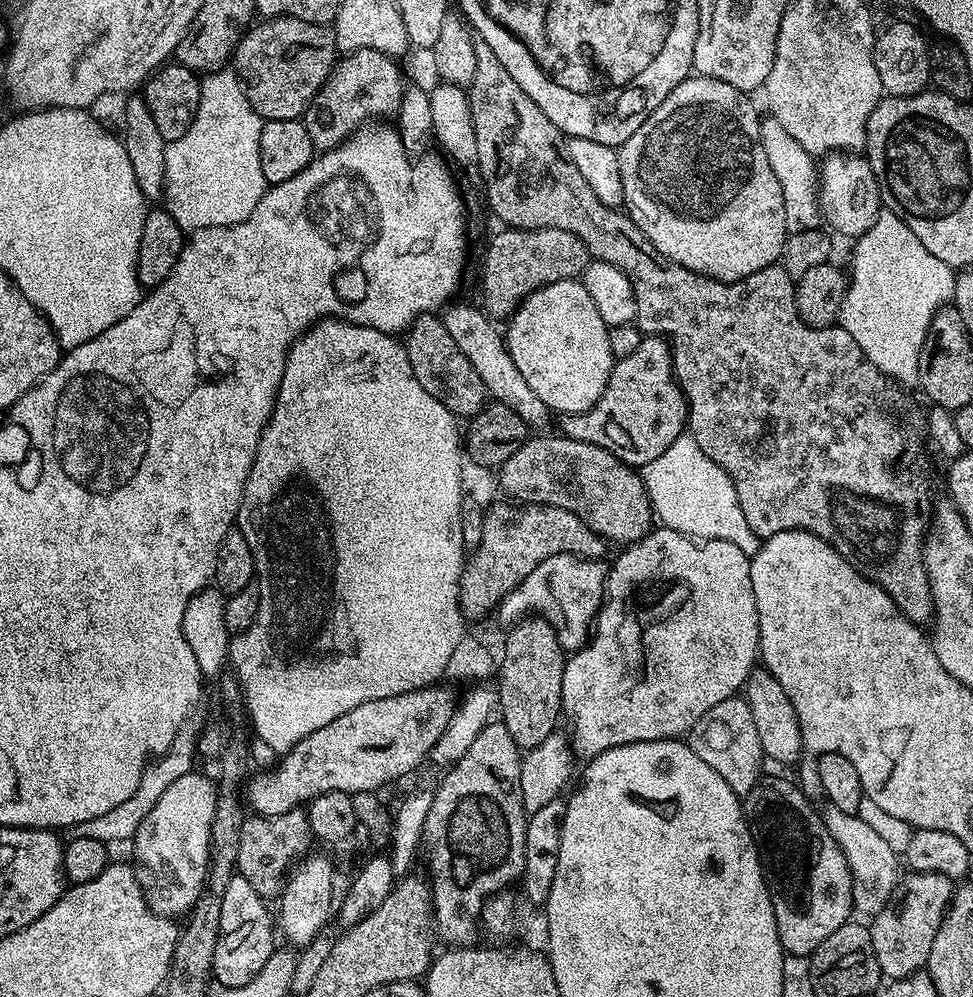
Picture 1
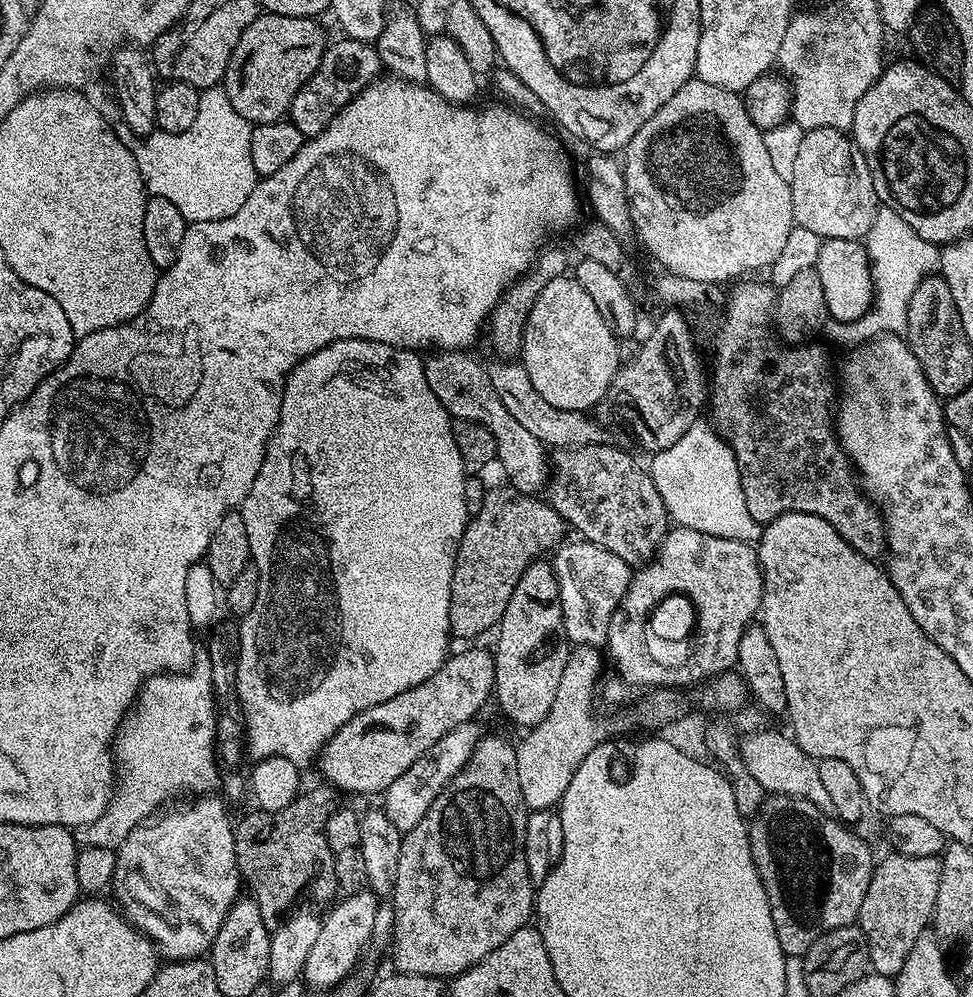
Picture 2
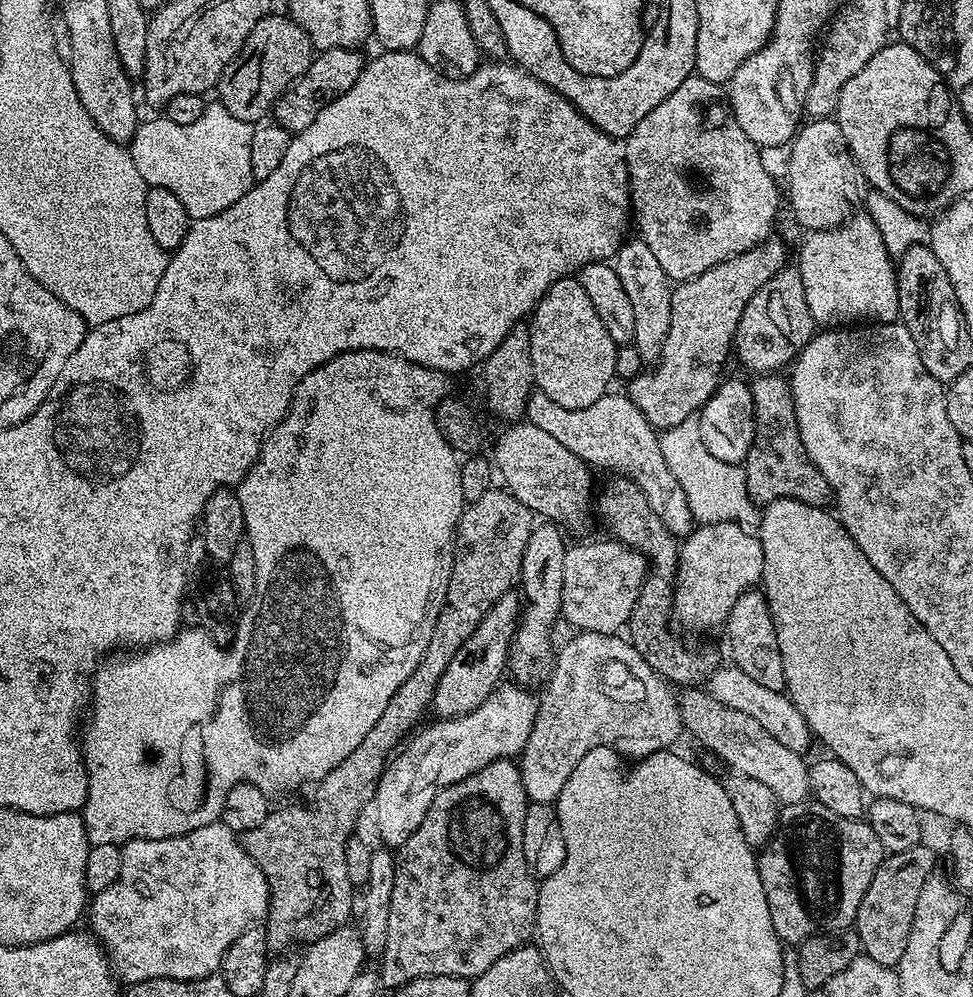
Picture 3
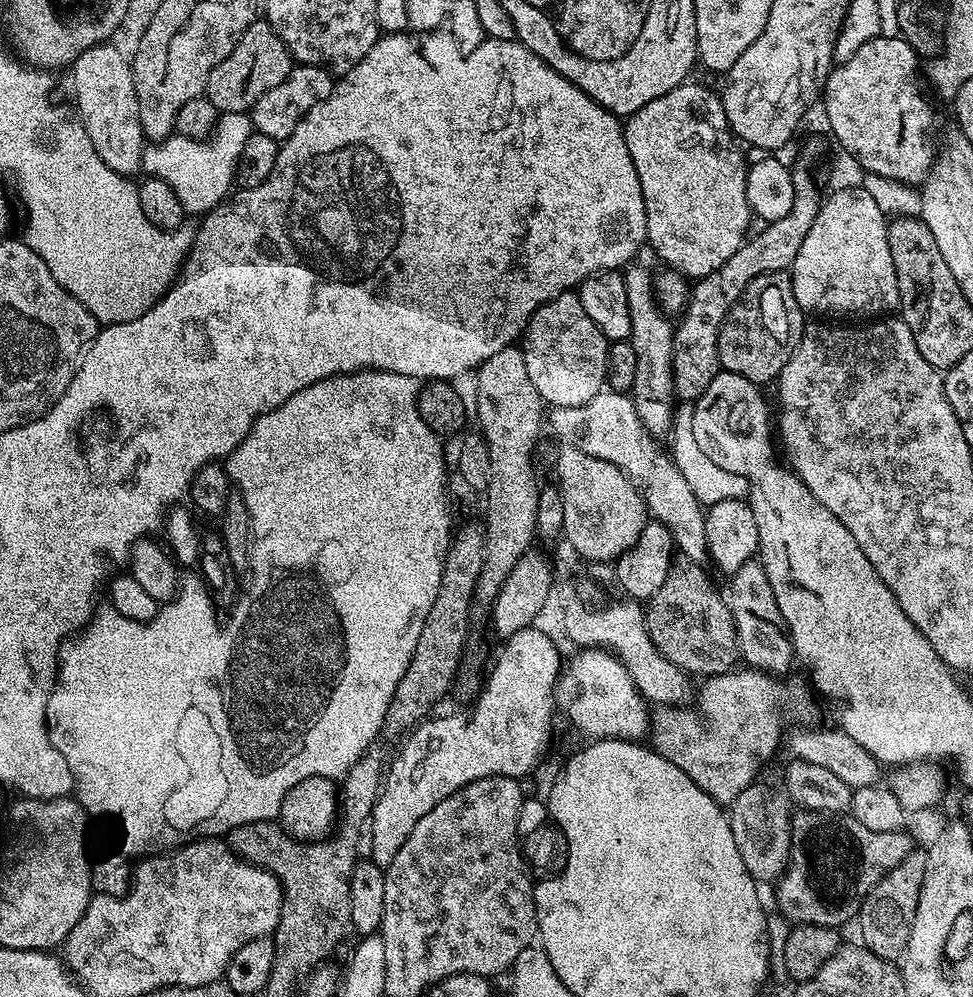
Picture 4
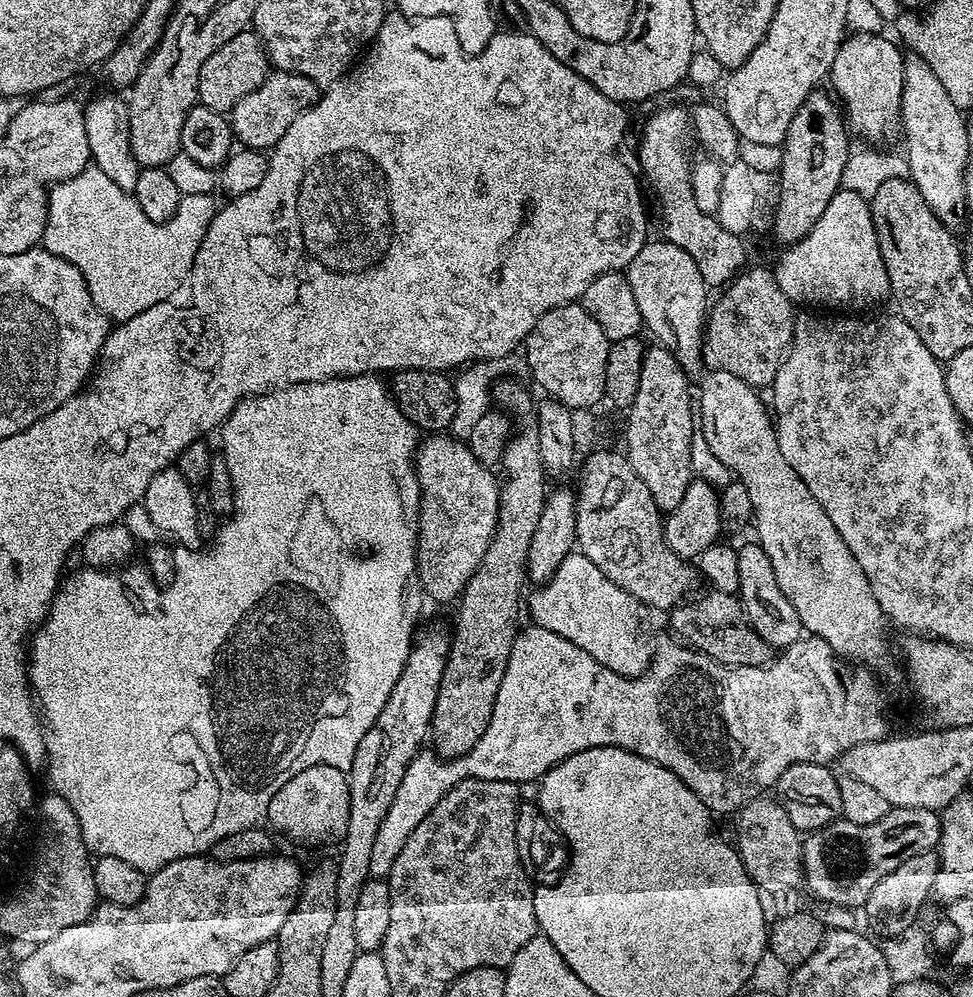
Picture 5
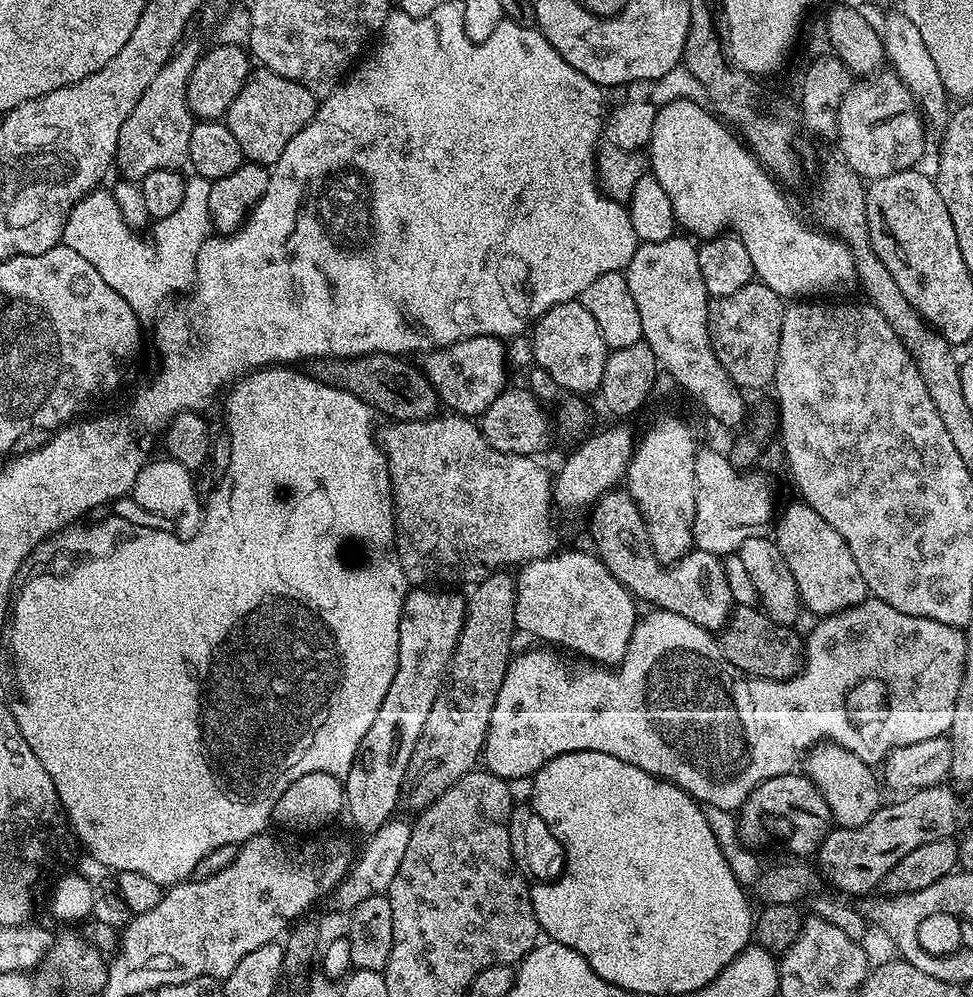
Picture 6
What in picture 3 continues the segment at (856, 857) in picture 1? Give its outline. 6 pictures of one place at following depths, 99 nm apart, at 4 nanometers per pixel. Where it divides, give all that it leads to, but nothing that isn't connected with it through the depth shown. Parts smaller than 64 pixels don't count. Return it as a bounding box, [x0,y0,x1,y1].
[678,687,809,804]

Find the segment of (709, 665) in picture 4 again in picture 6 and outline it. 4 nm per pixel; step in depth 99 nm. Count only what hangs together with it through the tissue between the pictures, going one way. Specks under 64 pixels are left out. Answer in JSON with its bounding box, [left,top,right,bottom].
[718,606,804,680]

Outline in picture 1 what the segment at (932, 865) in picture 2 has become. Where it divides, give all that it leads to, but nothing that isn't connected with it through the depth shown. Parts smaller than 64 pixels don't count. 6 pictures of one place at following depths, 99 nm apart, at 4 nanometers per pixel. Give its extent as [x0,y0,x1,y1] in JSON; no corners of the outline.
[871,872,954,981]

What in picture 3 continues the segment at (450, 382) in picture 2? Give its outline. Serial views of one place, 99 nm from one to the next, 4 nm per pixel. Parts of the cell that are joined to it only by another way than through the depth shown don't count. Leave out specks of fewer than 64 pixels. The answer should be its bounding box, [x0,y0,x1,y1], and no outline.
[494,422,594,520]

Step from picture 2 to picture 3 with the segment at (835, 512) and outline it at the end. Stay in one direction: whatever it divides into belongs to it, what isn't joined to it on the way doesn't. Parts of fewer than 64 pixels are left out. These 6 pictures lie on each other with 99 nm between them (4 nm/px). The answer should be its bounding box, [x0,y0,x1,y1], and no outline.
[744,374,832,508]

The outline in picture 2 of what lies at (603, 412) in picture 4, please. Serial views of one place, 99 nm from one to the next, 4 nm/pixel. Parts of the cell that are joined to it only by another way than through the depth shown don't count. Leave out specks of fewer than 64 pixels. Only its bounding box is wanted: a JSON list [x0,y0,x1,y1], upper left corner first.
[486,360,603,450]

